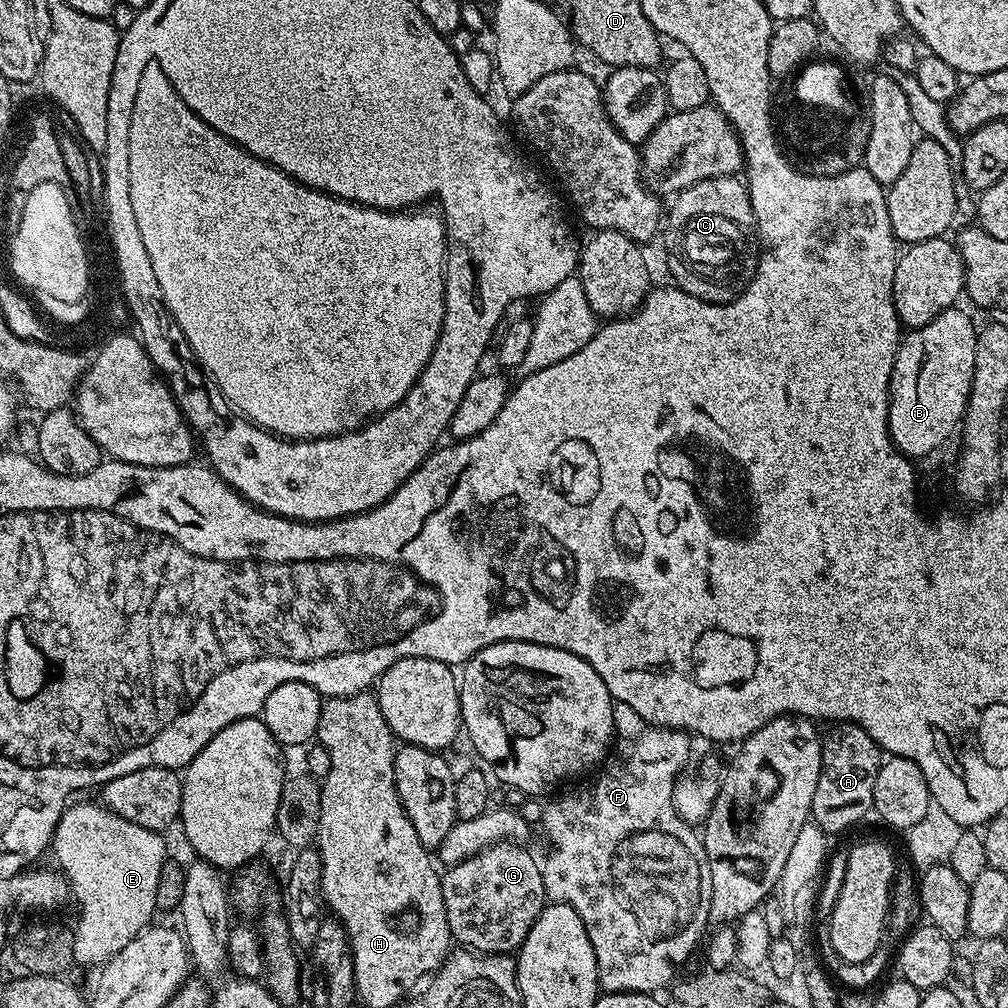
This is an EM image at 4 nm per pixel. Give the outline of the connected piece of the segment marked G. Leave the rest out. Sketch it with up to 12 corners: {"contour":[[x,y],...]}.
{"contour":[[491,844],[441,875],[453,941],[515,953],[546,907],[541,861]]}

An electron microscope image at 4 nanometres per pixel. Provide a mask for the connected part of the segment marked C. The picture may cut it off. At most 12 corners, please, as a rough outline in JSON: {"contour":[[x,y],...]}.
{"contour":[[743,179],[675,193],[662,228],[675,287],[727,304],[760,245]]}

